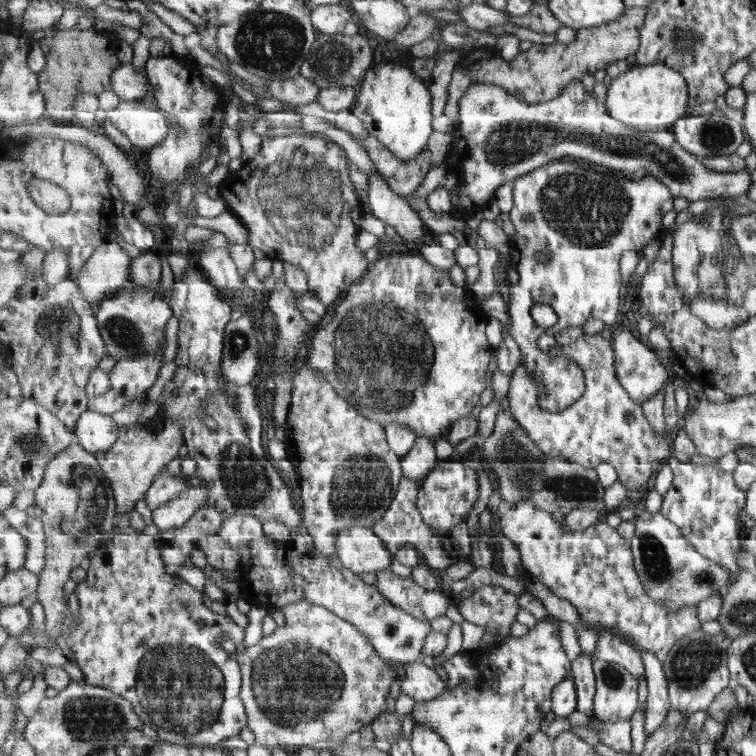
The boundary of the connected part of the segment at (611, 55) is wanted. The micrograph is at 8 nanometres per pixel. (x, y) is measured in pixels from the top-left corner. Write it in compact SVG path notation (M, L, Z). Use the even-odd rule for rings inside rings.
M647 6L627 7L624 15L616 22L603 23L599 27L579 29L577 37L573 39L571 44L559 42L533 44L527 51L519 53L519 56L512 61L505 60L497 48L471 49L463 56L457 68L453 71L444 115L453 119L456 123L459 121L459 103L461 103L461 99L473 85L497 85L503 87L516 100L527 102L529 105L555 100L557 96L561 96L565 92L564 88L568 87L569 83L580 81L587 74L593 75L597 72L597 69L605 70L611 63L625 59L631 54L636 55L640 49L640 28L645 24L647 11Z

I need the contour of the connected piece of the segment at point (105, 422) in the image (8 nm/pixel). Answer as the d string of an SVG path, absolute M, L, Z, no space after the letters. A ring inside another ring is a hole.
M88 409L75 426L77 442L97 454L109 450L120 438L121 427L112 415Z

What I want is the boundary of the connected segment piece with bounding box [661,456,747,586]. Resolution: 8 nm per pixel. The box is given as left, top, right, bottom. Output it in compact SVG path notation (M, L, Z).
M671 456L668 463L674 477L671 487L664 495L661 514L681 529L683 536L701 554L728 568L731 572L729 586L733 586L741 572L738 554L743 551L739 542L744 534L739 527L739 512L741 508L746 508L747 492L736 483L734 473L726 472L717 462L697 466L689 462L683 463Z

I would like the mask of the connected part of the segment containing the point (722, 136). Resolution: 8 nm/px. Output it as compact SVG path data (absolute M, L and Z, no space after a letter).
M719 110L681 118L674 134L677 143L701 159L733 155L748 140L744 126Z

